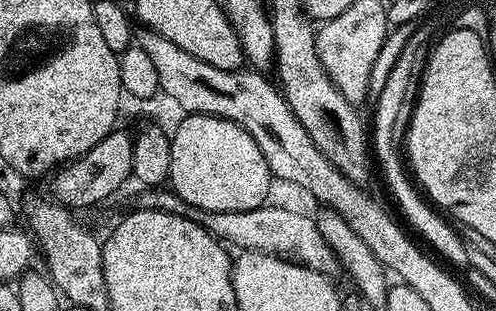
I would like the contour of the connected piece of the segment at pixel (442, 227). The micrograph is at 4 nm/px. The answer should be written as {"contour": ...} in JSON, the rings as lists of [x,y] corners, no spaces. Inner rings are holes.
{"contour":[[[413,42],[405,45],[402,55],[400,55],[399,59],[395,60],[394,67],[391,68],[390,75],[387,76],[386,85],[382,89],[382,93],[374,98],[376,110],[372,113],[372,121],[370,117],[370,141],[374,146],[375,160],[377,157],[377,159],[380,160],[381,167],[384,168],[384,177],[388,180],[388,189],[392,192],[393,199],[400,204],[401,211],[404,212],[405,218],[403,217],[403,220],[405,222],[408,220],[409,223],[449,261],[449,263],[447,262],[449,266],[462,265],[461,267],[464,267],[469,264],[469,246],[464,246],[463,239],[451,229],[453,226],[449,224],[423,196],[421,196],[417,186],[413,184],[409,174],[406,172],[406,165],[402,160],[401,154],[399,157],[399,155],[396,154],[395,147],[392,146],[392,135],[394,135],[394,130],[397,128],[393,125],[392,121],[396,122],[398,126],[401,124],[402,113],[400,112],[400,108],[403,107],[404,101],[409,100],[410,97],[410,93],[404,90],[404,85],[407,85],[410,89],[412,89],[414,85],[413,81],[408,77],[408,65],[412,65],[412,58],[416,55],[416,49],[414,48],[415,44]],[[407,176],[410,182],[408,182]]]}

